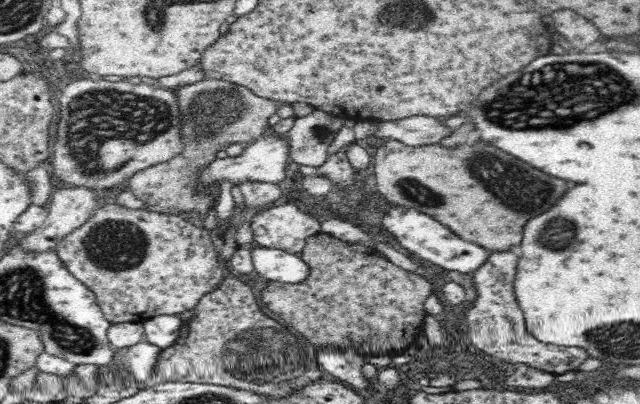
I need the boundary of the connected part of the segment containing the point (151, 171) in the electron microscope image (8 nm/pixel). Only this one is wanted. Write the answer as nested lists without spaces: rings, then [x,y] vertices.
[[[207,78],[193,84],[181,85],[173,90],[173,94],[177,97],[179,117],[181,117],[179,135],[181,135],[182,149],[174,157],[171,157],[171,160],[133,174],[133,177],[125,182],[123,188],[126,188],[127,192],[131,192],[139,202],[143,202],[142,210],[150,212],[150,214],[179,216],[183,220],[189,220],[189,222],[191,222],[189,216],[195,214],[195,218],[207,220],[210,211],[219,200],[221,185],[219,183],[205,185],[203,195],[199,191],[199,178],[202,177],[202,173],[218,160],[215,154],[225,150],[229,144],[250,145],[261,138],[263,132],[270,128],[269,118],[276,114],[277,104],[274,101],[256,96],[250,88],[244,87],[242,84]]]

